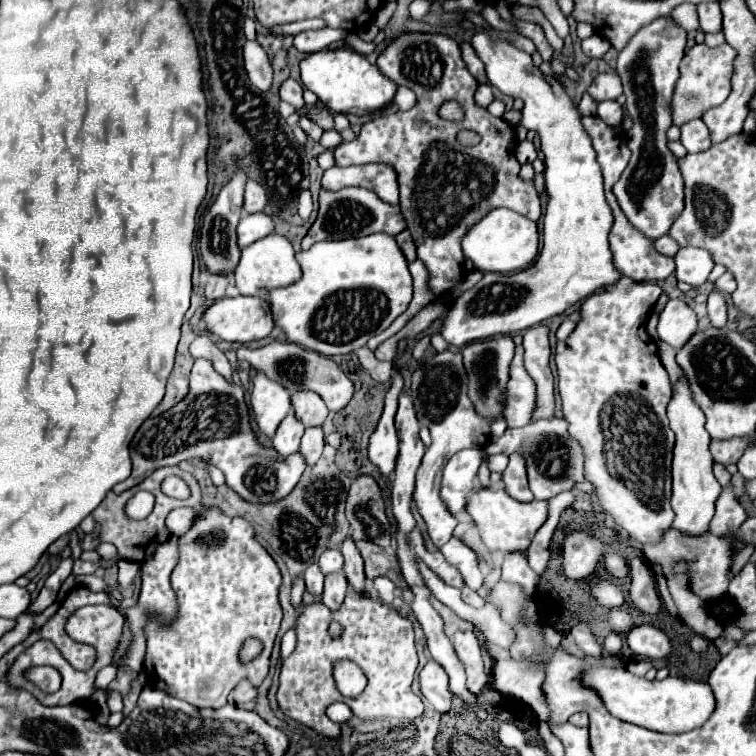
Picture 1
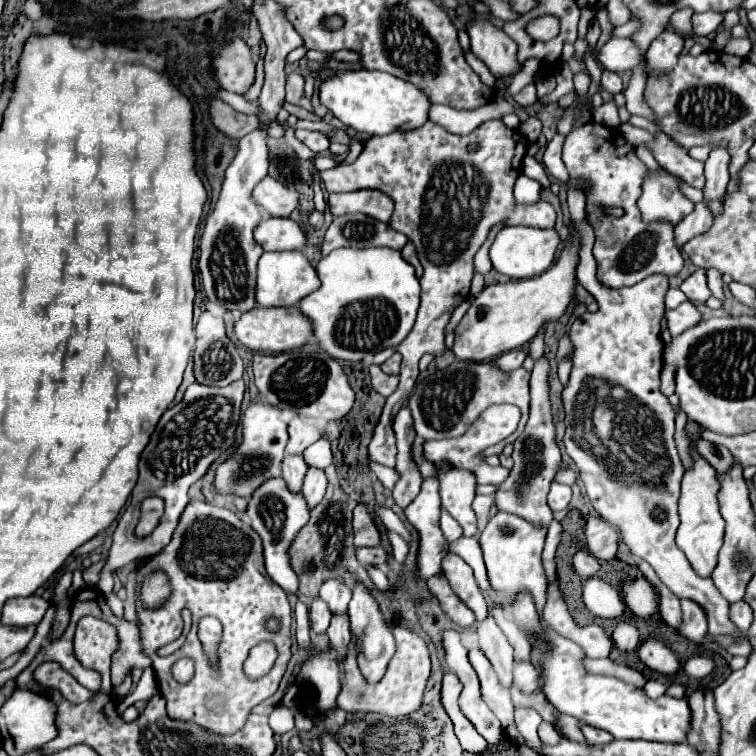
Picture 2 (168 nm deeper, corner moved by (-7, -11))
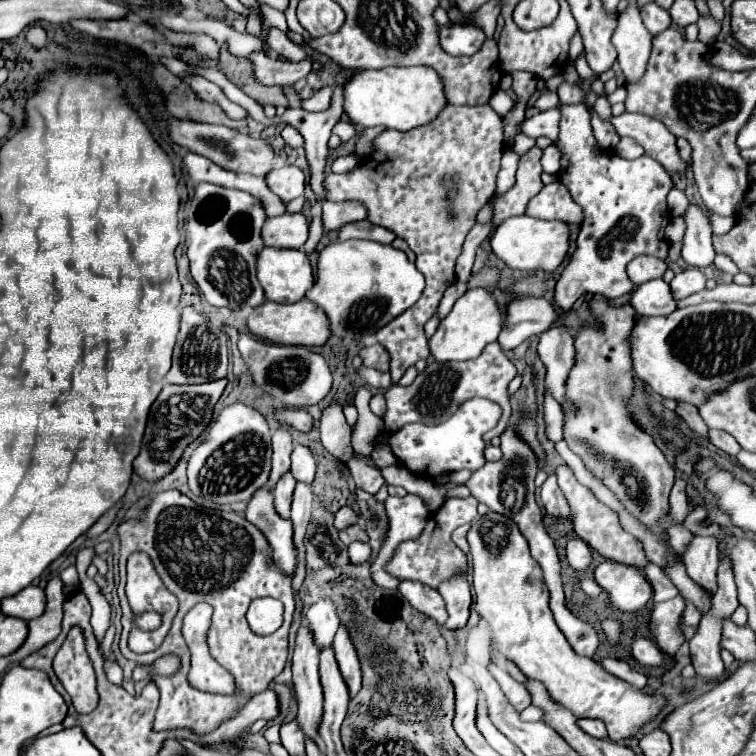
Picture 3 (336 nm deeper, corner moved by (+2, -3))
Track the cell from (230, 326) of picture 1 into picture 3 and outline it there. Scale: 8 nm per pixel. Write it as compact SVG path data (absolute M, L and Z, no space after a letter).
M301 299L297 303L281 305L281 303L271 303L265 301L263 305L255 307L251 317L247 319L247 329L251 335L277 343L277 345L307 345L307 347L319 347L327 341L329 337L329 327L327 327L327 317L323 311L311 303L309 299Z

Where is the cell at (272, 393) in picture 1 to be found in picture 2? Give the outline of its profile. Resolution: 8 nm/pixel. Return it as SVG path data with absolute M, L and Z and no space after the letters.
M252 403L240 421L242 441L230 451L230 457L216 467L214 489L218 495L232 495L250 499L252 491L260 487L260 483L280 477L280 463L284 459L284 447L288 441L288 427L280 421L280 411L268 405Z

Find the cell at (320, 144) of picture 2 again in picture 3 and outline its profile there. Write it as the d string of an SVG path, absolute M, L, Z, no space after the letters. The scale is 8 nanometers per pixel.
M287 125L287 127L281 131L281 137L285 139L285 143L287 143L289 147L303 147L303 145L305 145L303 135L301 135L295 127L291 127L291 125Z

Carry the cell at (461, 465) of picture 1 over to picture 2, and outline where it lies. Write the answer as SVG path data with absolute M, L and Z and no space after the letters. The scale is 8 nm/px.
M448 469L438 475L442 507L462 525L464 535L476 535L476 515L472 511L474 475L466 469Z

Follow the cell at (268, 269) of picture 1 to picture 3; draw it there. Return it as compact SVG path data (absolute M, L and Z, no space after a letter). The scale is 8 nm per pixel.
M263 247L255 265L267 301L295 303L313 285L313 269L299 249Z

